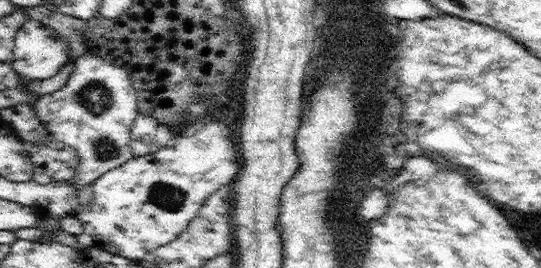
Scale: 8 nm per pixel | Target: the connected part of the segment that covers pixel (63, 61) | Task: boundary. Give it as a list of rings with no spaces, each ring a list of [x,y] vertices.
[[[26,20],[26,24],[22,26],[22,30],[18,30],[18,38],[16,38],[16,70],[24,80],[48,80],[56,74],[60,74],[60,70],[74,62],[70,52],[70,40],[64,38],[58,30],[42,24],[40,20]]]

